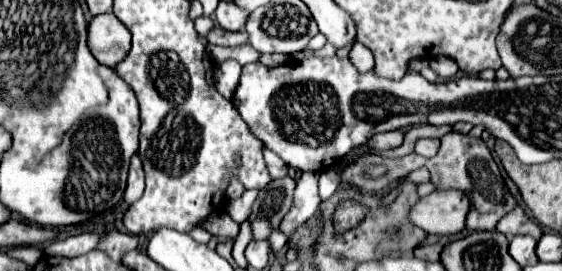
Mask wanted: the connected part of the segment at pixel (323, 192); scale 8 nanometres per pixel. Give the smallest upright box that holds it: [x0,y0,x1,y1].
[318,170,341,199]

